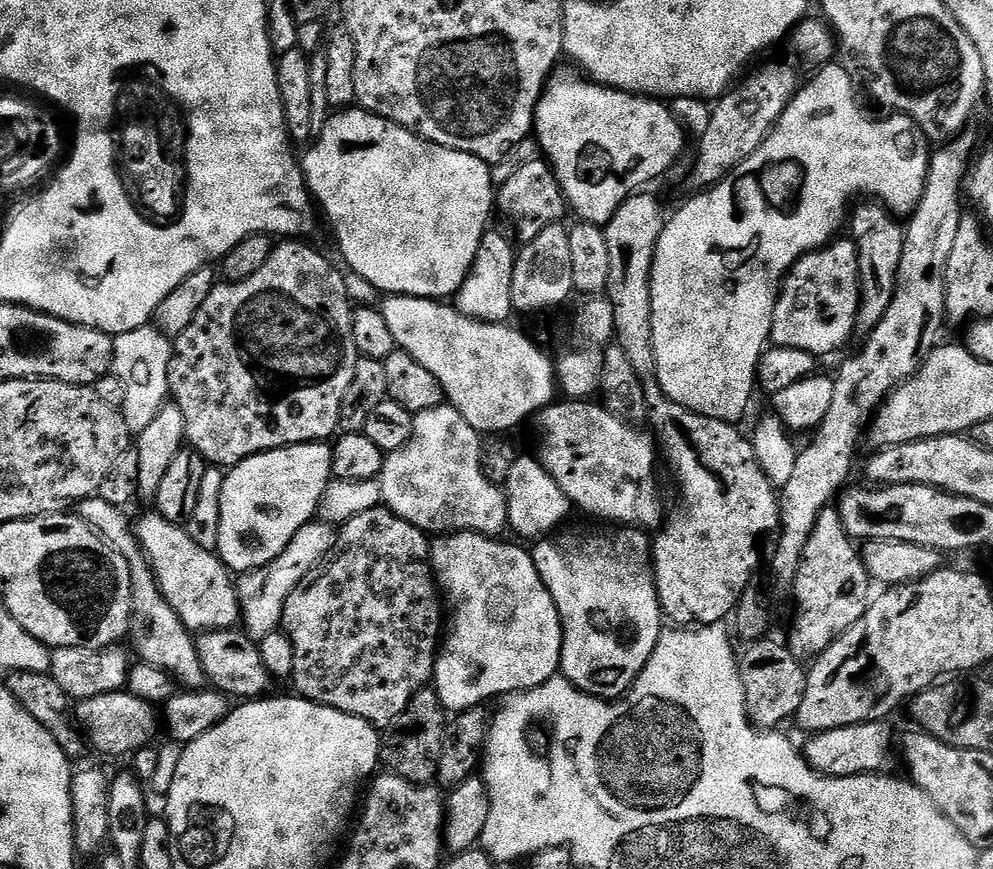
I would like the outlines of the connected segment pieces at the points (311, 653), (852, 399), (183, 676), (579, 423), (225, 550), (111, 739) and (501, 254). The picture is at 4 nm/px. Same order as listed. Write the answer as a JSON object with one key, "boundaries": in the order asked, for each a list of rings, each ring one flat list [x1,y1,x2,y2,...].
{"boundaries":[[[383,506,371,508,350,518,345,524,339,525,336,545,322,557,318,567,310,570,310,574,306,574,306,578,302,578,302,582,298,582,298,586,294,586,290,598,286,598,282,631,287,634,294,646,294,670,290,680,291,683,296,683,295,691,303,699,313,700,315,704,330,706,334,710,342,710,346,714,361,716,373,726,392,724,394,718,398,718,398,714,402,714,402,710,406,710,406,706,410,704,410,698,414,698,414,694,418,694,418,690,422,690,433,679,438,645,442,640,440,608,442,612,442,596,438,591,436,577,432,574,430,540,426,533,418,526,398,518,398,514,394,514,389,508]],[[965,130,937,148,940,149,933,154,932,160,930,156,926,164,922,198,906,220,902,262,898,262,892,301,886,306,880,321,865,335,868,337,864,340,864,349,854,353,834,372,834,402,830,402,830,410,820,427,815,429,808,448,801,447,797,451,790,482,779,489,780,541,772,552,772,572,785,582,796,578,796,571,802,562,802,550,806,550,816,515,829,507,849,483,848,475,852,472,852,459,856,456,860,435,863,432,865,435,870,421,888,395,916,373,928,319,944,307,944,271,954,238,958,238,962,215,960,196,962,200,964,182,977,151,976,136,972,130]],[[97,494,89,496,87,500,79,501,78,515,114,551,120,552,122,558,126,558,126,562,132,567,132,617,128,623,130,641,132,640,131,651,143,663,158,666,169,672,177,685,183,686,185,689,199,690,205,687,202,662,198,662,196,636,188,631,182,618,178,618,178,614,174,614,170,602,166,602,156,581,154,570,148,561,148,555,140,549,133,525,130,520,128,524,127,518,124,517,125,509,110,506,110,502,106,502]],[[564,398,549,404,535,417,534,423,540,431,540,464,551,474,554,482,562,486,562,494,566,494,577,509,581,508,600,520,617,520,615,523,620,526,659,529,665,523,666,511,664,496,660,493,660,476,656,473,658,445,655,439,647,431,635,432,623,415,609,410,603,403,592,402,588,398]],[[317,442,315,444,295,444,294,446,286,446,278,450,270,450,269,452,260,452,257,456,251,456,237,464,225,475,224,485,222,486,222,516,218,518,218,542,215,551,220,557,220,561,228,567,233,573,243,574,252,572,256,568,266,566,270,562,274,562,274,558,278,558,278,554,282,554,282,550,286,550,286,546,290,546,290,538,294,538,294,534,298,534,298,530,302,530,302,526,313,523,315,514,323,505,324,495,328,489,328,485,332,483,334,477,332,474,332,449,327,443]],[[126,690,111,692,110,694,98,694,98,698,79,701,74,708,74,720,86,733,86,740,100,752,108,756,131,757,153,743,156,736,156,724,158,728,158,712,153,705,148,704,142,698,134,698]],[[496,226,489,227,484,233,482,242,478,246,478,254,474,254,474,262,468,271,468,277,462,282,462,286,456,291,454,297,455,307,460,309,462,314,466,314,475,320,481,320,484,324,503,324,509,319,508,315,513,315,512,295,510,286,514,286,514,266,516,265,517,249,512,248,513,241,504,232,499,232]]]}

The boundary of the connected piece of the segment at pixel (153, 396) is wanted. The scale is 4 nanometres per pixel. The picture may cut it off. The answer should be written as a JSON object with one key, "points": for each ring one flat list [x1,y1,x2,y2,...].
{"points":[[155,326,130,330,112,341,112,372,126,389,126,402,122,409,129,433,145,430,169,399,168,367,172,361,173,341,164,336]]}

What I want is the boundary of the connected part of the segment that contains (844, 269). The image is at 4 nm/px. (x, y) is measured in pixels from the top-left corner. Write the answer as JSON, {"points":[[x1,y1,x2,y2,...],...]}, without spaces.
{"points":[[851,238,833,239,831,242,824,245,822,248,817,248,807,252,801,260,797,260,793,264,788,275,784,277,784,282,780,286,780,295,776,297,776,305,772,311,772,334,770,337,771,343,778,348,793,348,794,350,806,350,811,356,823,358,831,352,836,352,848,339,852,336,852,331,857,331,856,315,860,312,860,271,858,270,858,254,856,253,856,242]]}

